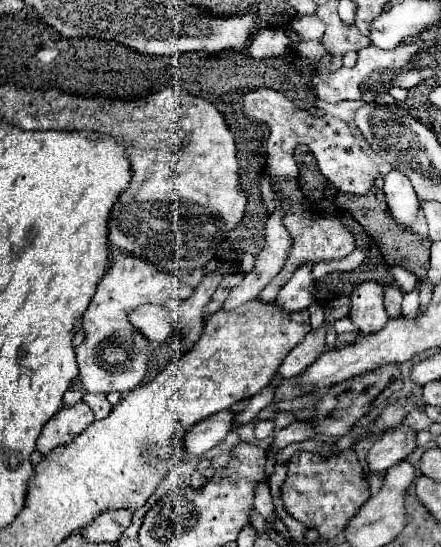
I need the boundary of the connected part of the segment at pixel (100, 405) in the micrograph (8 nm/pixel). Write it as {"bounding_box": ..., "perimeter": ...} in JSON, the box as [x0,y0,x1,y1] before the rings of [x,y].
{"bounding_box":[84,393,112,419],"perimeter":[[[86,393],[84,401],[92,407],[96,419],[104,419],[112,411],[112,403],[106,399],[104,393]]]}

